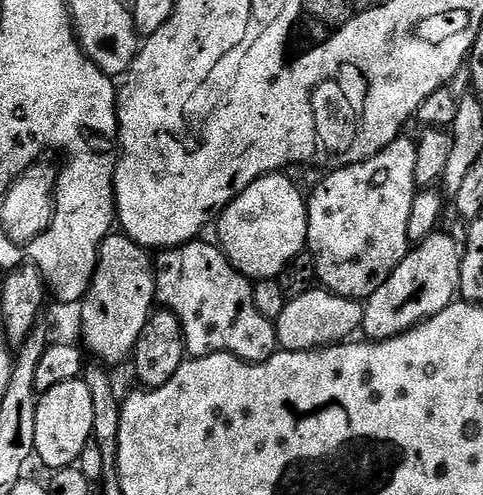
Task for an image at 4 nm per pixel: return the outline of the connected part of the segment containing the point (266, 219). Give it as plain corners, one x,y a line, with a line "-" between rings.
272,172
246,186
246,190
220,213
219,224
218,247
236,271
253,282
271,280
279,277
281,270
305,251
308,202
285,174

